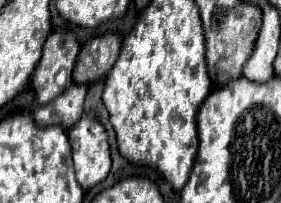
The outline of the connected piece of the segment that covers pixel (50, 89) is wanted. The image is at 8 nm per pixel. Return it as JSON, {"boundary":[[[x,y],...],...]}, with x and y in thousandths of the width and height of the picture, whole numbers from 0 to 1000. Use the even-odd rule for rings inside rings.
{"boundary":[[[210,143],[174,163],[153,222],[146,291],[110,379],[110,429],[125,448],[125,488],[139,517],[174,507],[189,478],[217,458],[217,429],[196,409],[196,369],[231,330],[260,330],[274,261],[281,212],[267,192],[267,163]]]}

